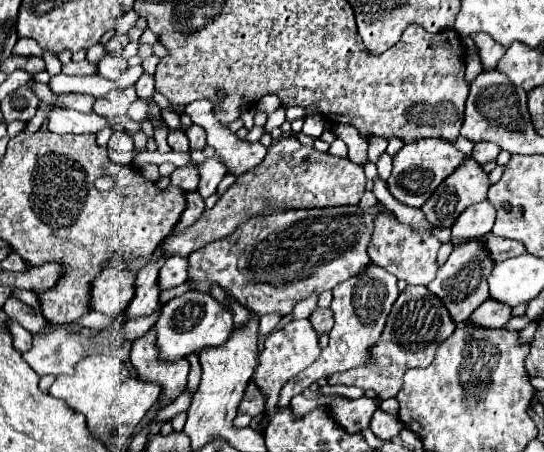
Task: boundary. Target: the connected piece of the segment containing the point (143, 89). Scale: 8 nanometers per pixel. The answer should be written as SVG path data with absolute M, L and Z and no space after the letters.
M143 73L143 75L139 77L139 81L135 83L135 89L137 89L137 95L139 95L139 97L151 97L153 91L155 91L155 75Z

